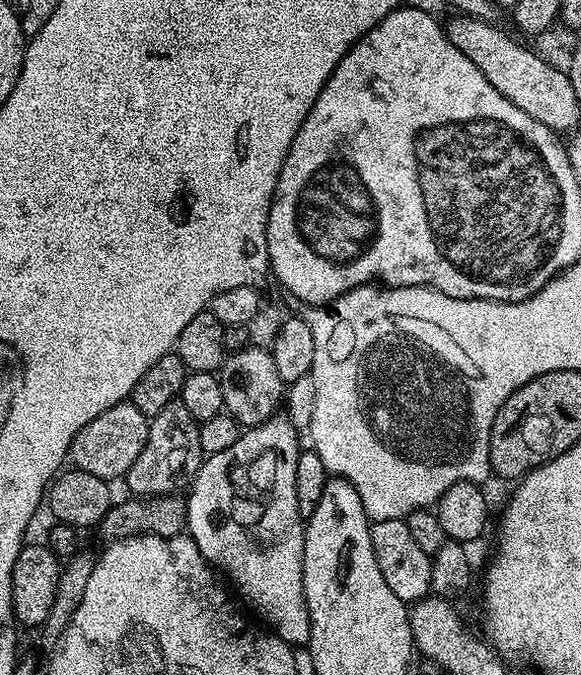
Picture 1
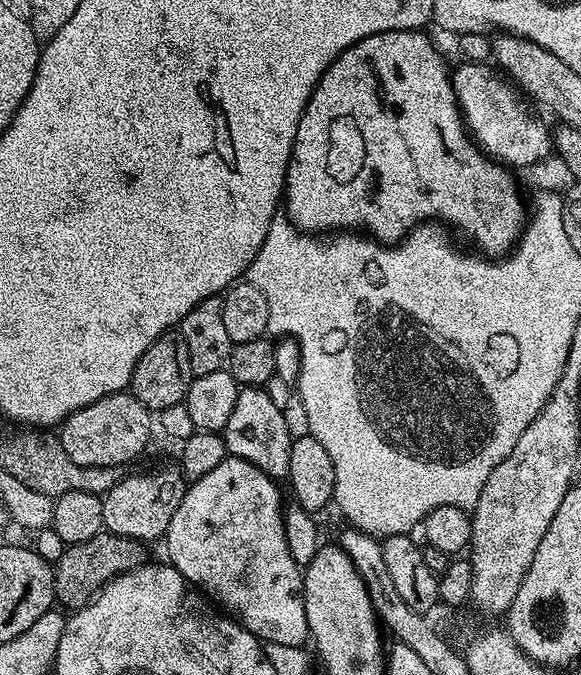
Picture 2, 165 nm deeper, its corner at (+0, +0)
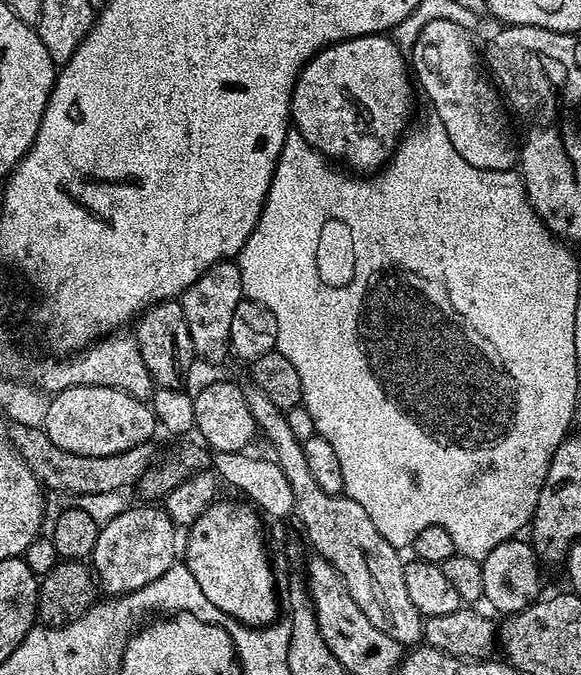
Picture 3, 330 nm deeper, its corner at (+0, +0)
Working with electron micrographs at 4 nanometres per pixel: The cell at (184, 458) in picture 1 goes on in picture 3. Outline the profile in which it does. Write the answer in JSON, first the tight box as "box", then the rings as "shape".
{"box":[90,506,178,597],"shape":[[[129,506],[117,517],[110,518],[100,525],[98,542],[90,557],[90,567],[98,581],[101,593],[109,597],[125,596],[134,590],[142,590],[154,578],[162,578],[170,566],[177,563],[178,544],[176,548],[177,525],[160,506]]]}

